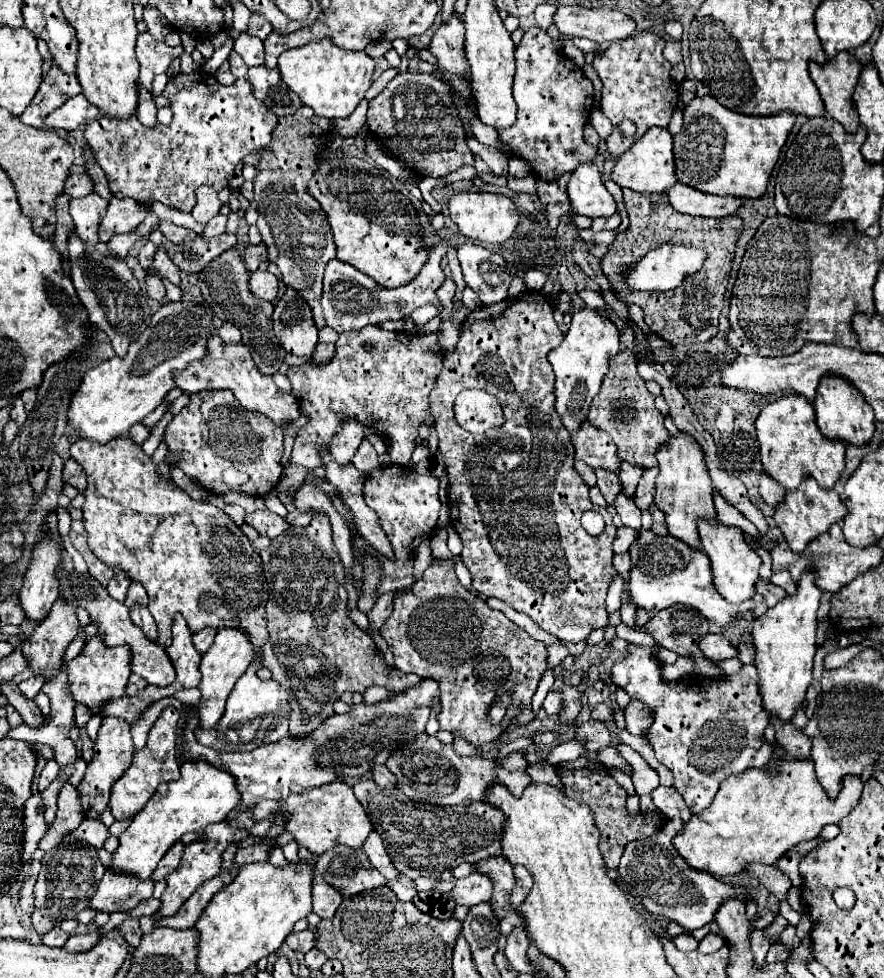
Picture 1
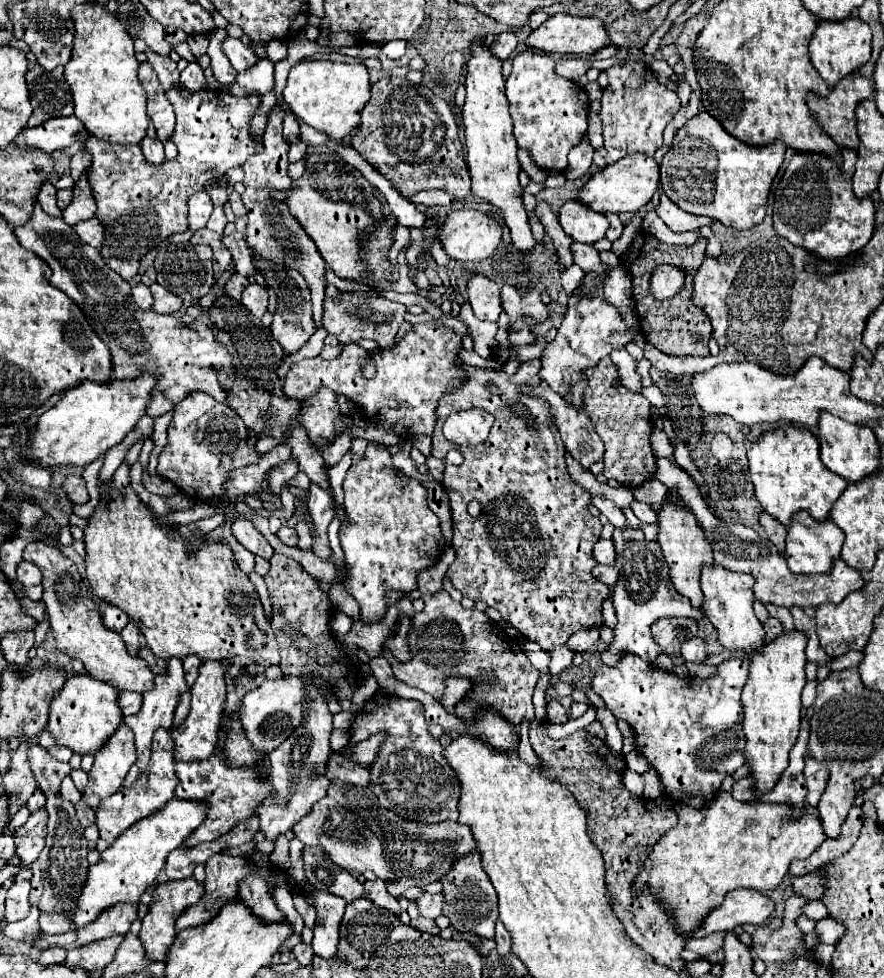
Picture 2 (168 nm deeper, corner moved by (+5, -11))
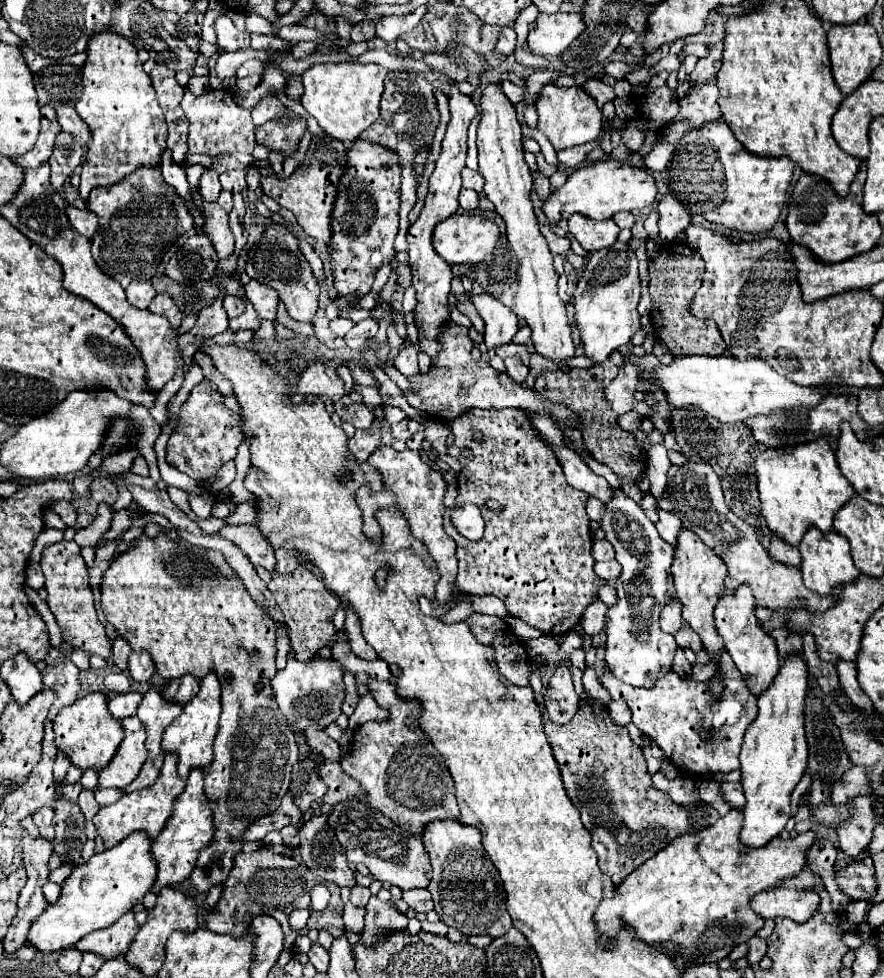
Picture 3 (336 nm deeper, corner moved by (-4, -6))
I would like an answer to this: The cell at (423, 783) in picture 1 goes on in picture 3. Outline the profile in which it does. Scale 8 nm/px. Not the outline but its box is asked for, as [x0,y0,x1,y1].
[341,680,459,834]

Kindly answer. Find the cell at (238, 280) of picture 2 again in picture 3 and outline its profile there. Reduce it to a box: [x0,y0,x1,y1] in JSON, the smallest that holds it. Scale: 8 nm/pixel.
[223,296,247,318]

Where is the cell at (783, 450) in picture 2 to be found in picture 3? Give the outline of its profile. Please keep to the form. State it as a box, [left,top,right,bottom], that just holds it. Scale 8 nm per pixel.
[755,438,855,546]

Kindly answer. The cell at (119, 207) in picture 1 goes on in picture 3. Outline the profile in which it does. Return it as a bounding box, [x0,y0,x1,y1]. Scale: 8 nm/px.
[67,206,99,238]

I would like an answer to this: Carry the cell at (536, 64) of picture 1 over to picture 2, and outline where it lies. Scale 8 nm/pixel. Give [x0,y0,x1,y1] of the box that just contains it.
[506,51,588,171]

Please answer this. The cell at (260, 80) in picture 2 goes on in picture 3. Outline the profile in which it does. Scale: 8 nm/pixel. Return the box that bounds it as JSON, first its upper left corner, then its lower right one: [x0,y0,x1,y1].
[237,60,263,78]

